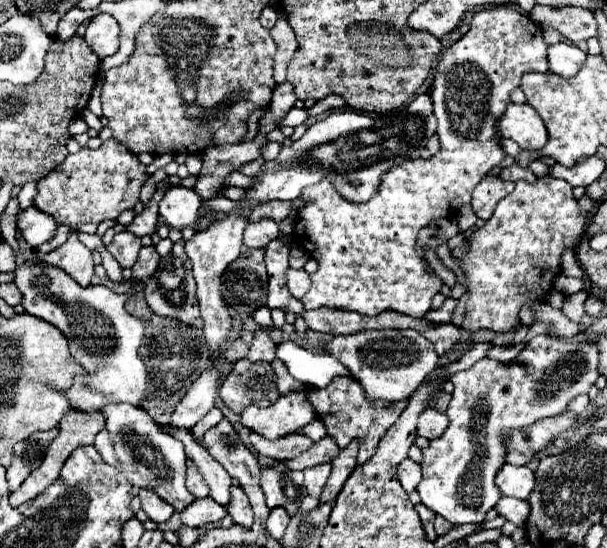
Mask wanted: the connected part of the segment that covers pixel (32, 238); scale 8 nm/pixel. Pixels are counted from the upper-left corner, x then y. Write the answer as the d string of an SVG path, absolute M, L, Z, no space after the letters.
M30 207L30 209L18 213L18 229L32 247L38 247L38 245L50 241L52 235L56 235L58 225L52 215L46 215L46 213L38 211L36 207Z

